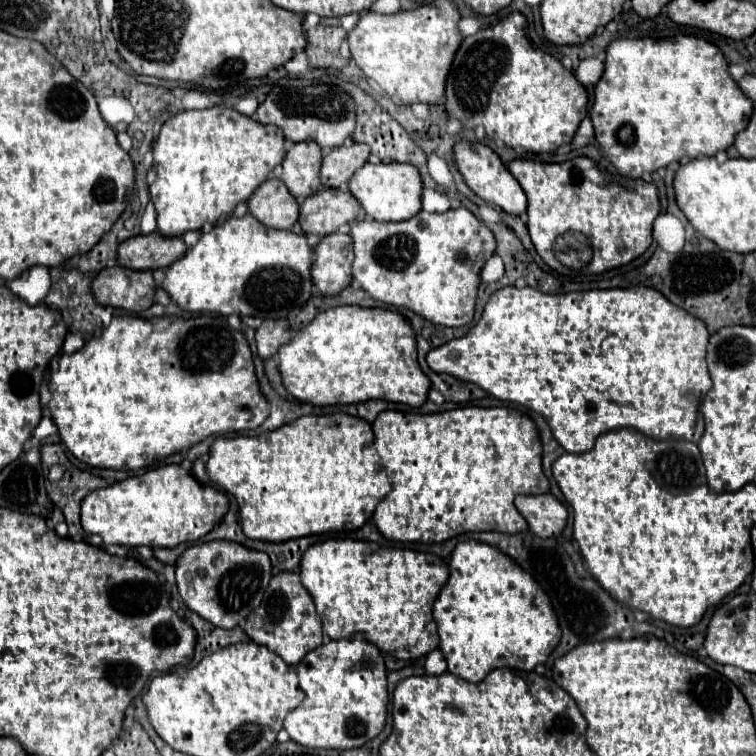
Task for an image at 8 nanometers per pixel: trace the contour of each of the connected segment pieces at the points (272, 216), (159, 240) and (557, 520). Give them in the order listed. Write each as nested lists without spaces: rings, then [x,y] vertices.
[[[279,177],[265,181],[247,201],[249,213],[273,229],[291,229],[299,219],[299,203]]]
[[[155,231],[123,241],[119,245],[119,265],[127,269],[165,269],[185,251],[183,237],[163,237]]]
[[[551,493],[535,497],[519,495],[515,497],[515,505],[519,513],[527,519],[529,529],[543,539],[559,537],[567,525],[569,513],[565,505],[559,503]]]

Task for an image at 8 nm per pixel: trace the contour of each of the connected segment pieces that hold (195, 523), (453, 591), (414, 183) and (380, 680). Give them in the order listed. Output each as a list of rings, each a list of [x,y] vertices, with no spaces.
[[[167,465],[163,469],[153,469],[139,477],[129,477],[89,493],[81,505],[81,525],[87,533],[101,535],[103,545],[177,547],[179,543],[197,541],[205,537],[215,527],[215,523],[223,519],[227,509],[229,509],[229,497],[221,489],[213,489],[213,485],[201,485],[189,471],[177,465]]]
[[[463,541],[455,547],[449,571],[451,577],[433,605],[433,617],[435,623],[439,625],[439,637],[441,637],[439,647],[445,653],[451,673],[471,683],[479,683],[487,677],[489,671],[499,667],[533,671],[537,663],[547,661],[551,651],[561,641],[561,627],[549,595],[529,573],[517,567],[517,563],[501,549],[477,541]]]
[[[367,163],[351,177],[349,191],[357,197],[367,215],[377,221],[405,221],[421,211],[423,181],[419,169],[411,163]]]
[[[363,637],[355,639],[341,639],[341,641],[325,641],[319,649],[307,653],[307,657],[297,665],[299,685],[305,691],[307,699],[293,709],[283,725],[293,741],[305,747],[323,747],[323,749],[355,749],[365,745],[367,741],[375,739],[387,721],[387,667],[383,653],[373,645],[367,643]]]

